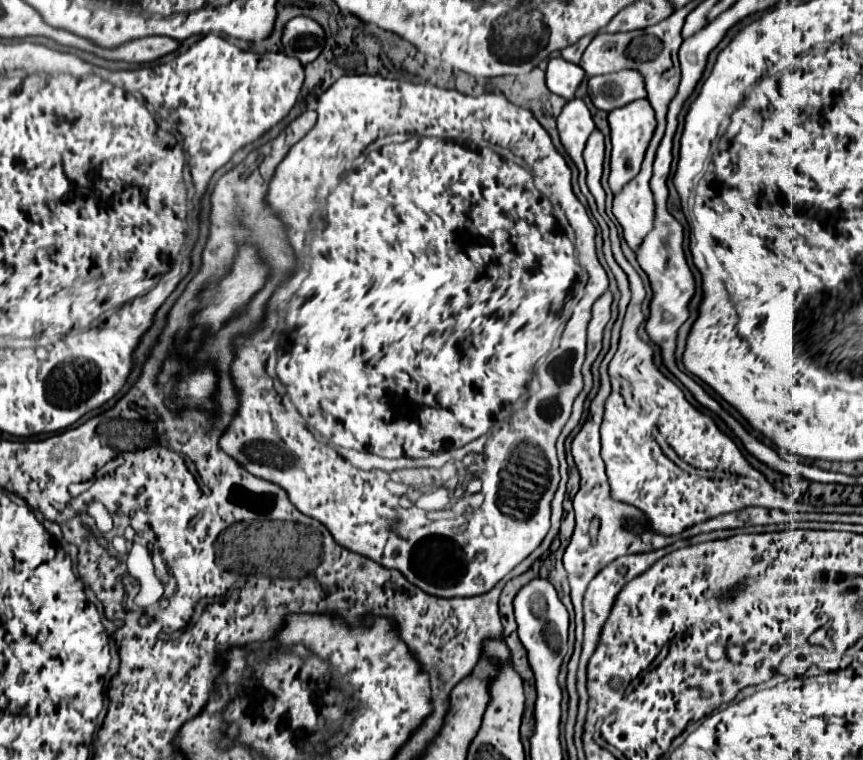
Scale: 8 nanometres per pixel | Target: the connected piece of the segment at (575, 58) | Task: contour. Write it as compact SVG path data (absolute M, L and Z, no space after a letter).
M590 35L582 37L578 43L574 43L574 45L566 47L566 49L562 49L562 57L564 57L564 59L568 59L570 63L580 63L580 57L582 57L582 53L584 53L584 49L588 47L588 43L590 43L590 41L592 41L592 37L590 37Z

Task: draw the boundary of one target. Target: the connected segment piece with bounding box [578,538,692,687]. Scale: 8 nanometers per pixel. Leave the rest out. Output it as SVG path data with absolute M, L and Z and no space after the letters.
M682 539L674 544L664 547L664 549L658 549L658 551L650 551L650 553L638 553L638 555L626 555L626 557L618 557L616 561L612 561L608 567L604 567L594 579L592 583L588 585L586 589L586 595L584 595L584 647L582 647L582 657L580 657L580 665L582 667L582 673L580 673L580 681L582 685L586 687L586 667L588 667L588 661L590 661L590 655L594 655L596 647L598 647L598 639L600 639L600 633L602 633L602 627L614 607L614 599L618 597L618 593L622 591L622 585L630 583L632 579L636 579L638 575L642 575L646 569L650 569L660 557L664 557L666 553L672 553L677 549L690 545L690 539Z

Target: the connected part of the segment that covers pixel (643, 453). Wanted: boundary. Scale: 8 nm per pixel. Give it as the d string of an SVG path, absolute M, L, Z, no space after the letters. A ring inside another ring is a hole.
M598 129L586 143L584 161L588 169L588 189L598 203L600 215L610 225L612 253L628 275L632 291L632 299L622 323L620 347L608 367L612 393L606 399L604 421L600 427L601 457L606 463L612 499L638 507L646 515L650 529L654 529L658 535L680 535L682 531L704 523L706 519L732 513L742 507L777 508L788 513L810 511L810 505L792 501L790 495L772 487L766 477L746 461L738 445L720 431L714 419L690 405L682 389L654 365L652 347L638 337L638 325L644 321L640 313L640 303L644 299L642 279L624 257L618 229L604 209L606 193L600 183L604 163L604 135ZM656 433L664 439L672 453L664 451L664 445L658 441ZM746 479L754 479L758 487L748 487Z

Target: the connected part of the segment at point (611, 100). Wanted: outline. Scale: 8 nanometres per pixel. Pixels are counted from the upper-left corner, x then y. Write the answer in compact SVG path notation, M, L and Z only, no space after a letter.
M618 71L592 77L588 81L588 89L594 107L602 111L612 111L646 97L644 81L638 71Z

